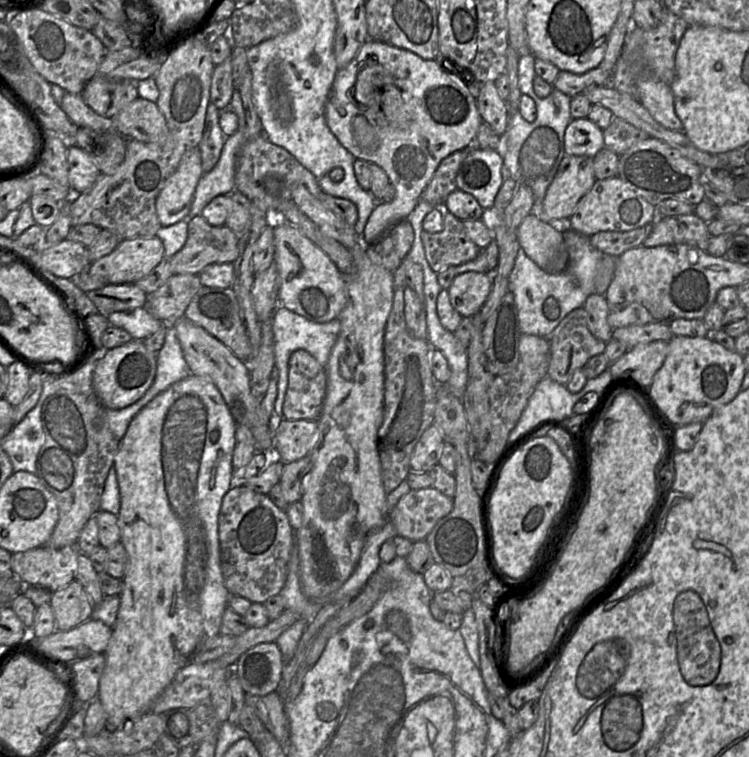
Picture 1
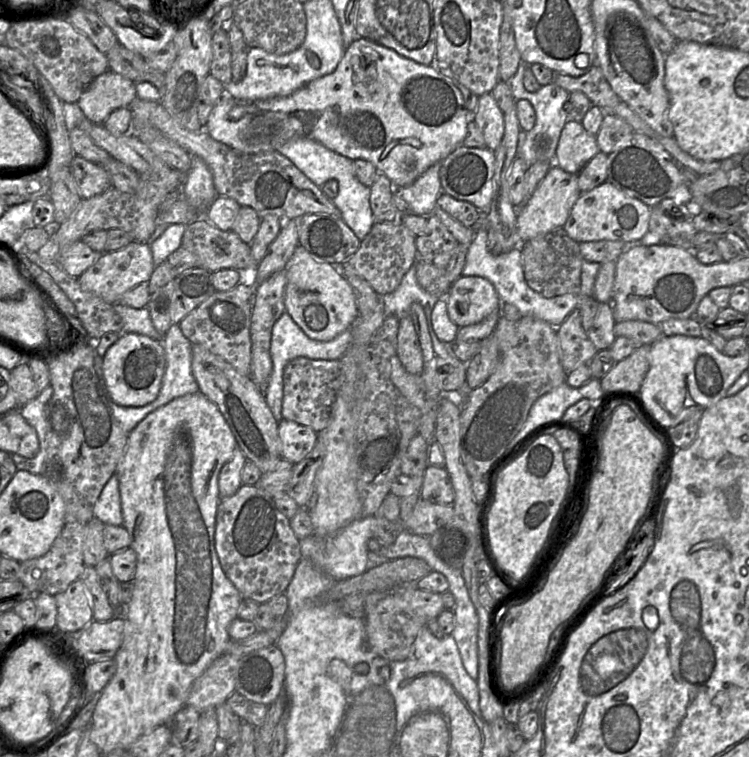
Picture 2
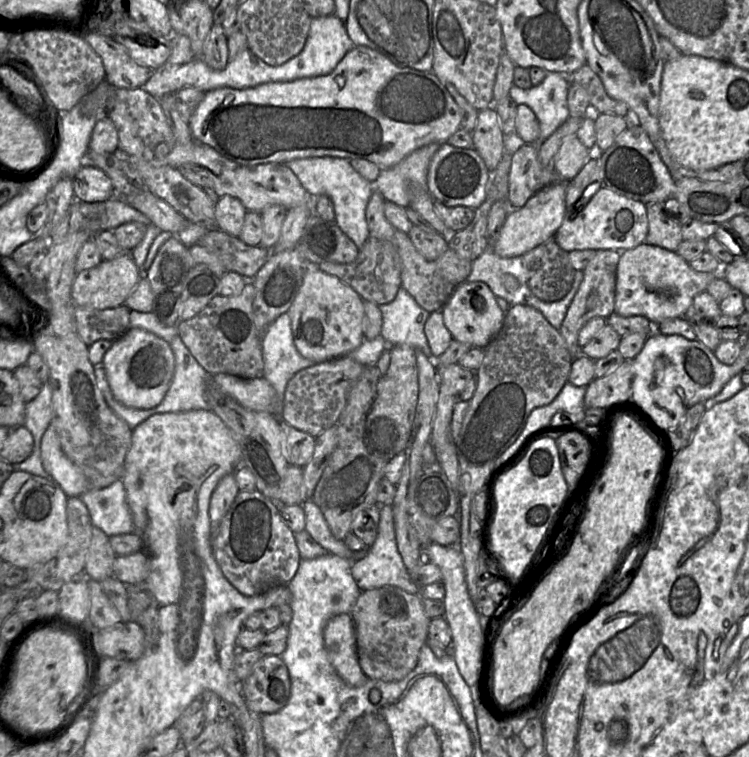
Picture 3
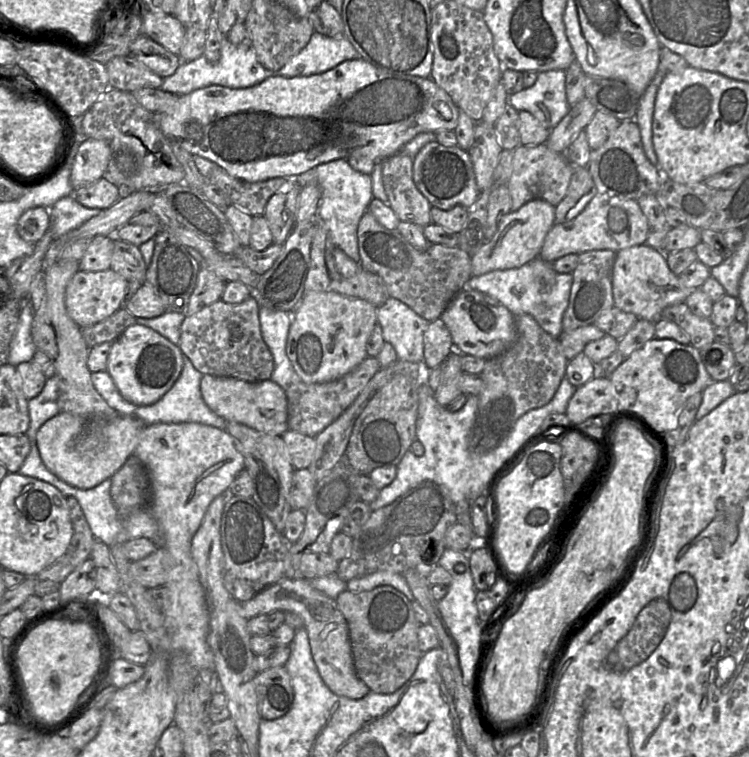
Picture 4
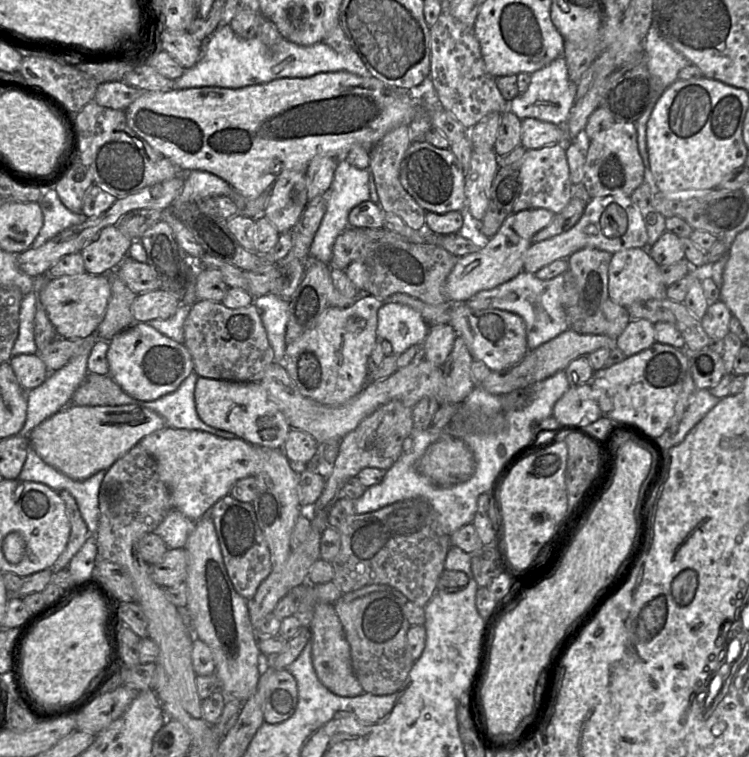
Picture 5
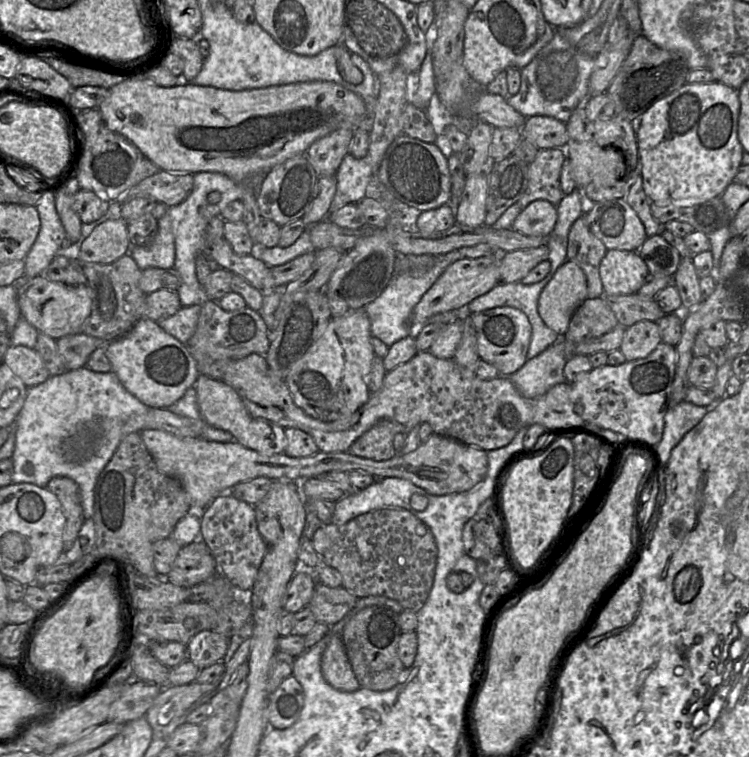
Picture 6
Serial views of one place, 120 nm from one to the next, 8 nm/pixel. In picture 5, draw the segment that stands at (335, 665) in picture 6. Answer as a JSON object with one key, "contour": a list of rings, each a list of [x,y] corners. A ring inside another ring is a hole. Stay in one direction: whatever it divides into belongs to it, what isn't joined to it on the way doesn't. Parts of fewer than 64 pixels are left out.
{"contour":[[[317,603],[309,626],[312,641],[312,664],[319,681],[333,694],[355,697],[364,692],[356,678],[350,655],[350,646],[333,604]]]}

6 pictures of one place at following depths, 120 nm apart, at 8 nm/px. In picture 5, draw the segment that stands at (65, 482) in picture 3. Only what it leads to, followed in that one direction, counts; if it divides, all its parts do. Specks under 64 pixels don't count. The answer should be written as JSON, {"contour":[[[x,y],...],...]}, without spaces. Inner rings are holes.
{"contour":[[[69,404],[44,420],[29,434],[30,446],[48,465],[75,480],[107,470],[140,440],[166,427],[156,412],[137,404],[77,406]]]}

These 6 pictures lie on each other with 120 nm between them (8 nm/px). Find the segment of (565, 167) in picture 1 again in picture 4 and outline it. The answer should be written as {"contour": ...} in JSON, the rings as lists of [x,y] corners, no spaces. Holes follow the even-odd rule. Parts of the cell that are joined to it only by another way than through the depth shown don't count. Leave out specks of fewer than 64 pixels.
{"contour":[[[534,199],[520,209],[508,213],[494,236],[471,256],[472,276],[493,270],[518,268],[539,256],[547,233],[555,224],[555,206],[542,199]]]}

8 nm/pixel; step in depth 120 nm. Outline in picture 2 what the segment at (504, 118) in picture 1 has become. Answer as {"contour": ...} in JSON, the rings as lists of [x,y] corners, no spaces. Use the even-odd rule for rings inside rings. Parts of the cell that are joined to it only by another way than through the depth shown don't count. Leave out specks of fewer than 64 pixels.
{"contour":[[[491,92],[479,96],[472,120],[482,131],[486,147],[491,151],[495,151],[502,141],[505,122],[504,113],[499,108]]]}

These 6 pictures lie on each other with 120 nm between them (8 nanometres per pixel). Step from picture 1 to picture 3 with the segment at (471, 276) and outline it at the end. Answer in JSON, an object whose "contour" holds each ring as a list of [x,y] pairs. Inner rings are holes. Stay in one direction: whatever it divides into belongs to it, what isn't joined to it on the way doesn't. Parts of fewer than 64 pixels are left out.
{"contour":[[[465,281],[460,284],[441,310],[453,339],[477,348],[485,348],[501,331],[506,313],[498,305],[496,295],[482,281]]]}

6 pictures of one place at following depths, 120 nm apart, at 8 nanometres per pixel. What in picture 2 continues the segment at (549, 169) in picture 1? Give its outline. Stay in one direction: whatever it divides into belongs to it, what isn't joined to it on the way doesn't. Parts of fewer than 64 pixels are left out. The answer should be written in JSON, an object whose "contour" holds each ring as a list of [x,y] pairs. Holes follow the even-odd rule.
{"contour":[[[521,63],[516,73],[509,80],[509,86],[516,101],[528,100],[536,113],[534,127],[530,131],[520,130],[518,137],[517,157],[522,158],[529,166],[537,161],[555,162],[556,148],[558,141],[569,117],[565,110],[565,104],[569,97],[569,92],[558,86],[554,81],[541,86],[536,92],[528,92],[523,84],[525,63]]]}

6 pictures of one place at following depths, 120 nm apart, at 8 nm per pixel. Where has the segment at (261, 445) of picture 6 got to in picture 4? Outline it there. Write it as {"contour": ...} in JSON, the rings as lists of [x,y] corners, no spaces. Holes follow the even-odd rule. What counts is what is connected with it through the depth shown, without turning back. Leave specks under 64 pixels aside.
{"contour":[[[202,375],[200,392],[206,405],[226,421],[234,421],[260,432],[282,436],[289,428],[285,390],[272,379],[248,382],[233,377]]]}

